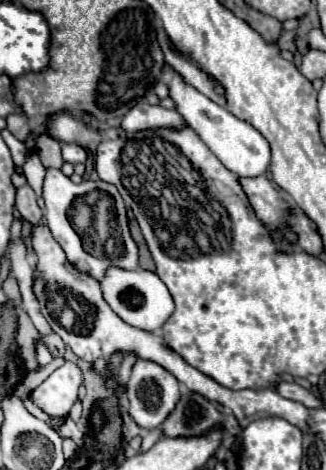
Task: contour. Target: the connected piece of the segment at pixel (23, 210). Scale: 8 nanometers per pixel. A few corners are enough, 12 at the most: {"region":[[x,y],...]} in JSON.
{"region":[[30,186],[16,192],[16,208],[30,224],[42,222]]}

